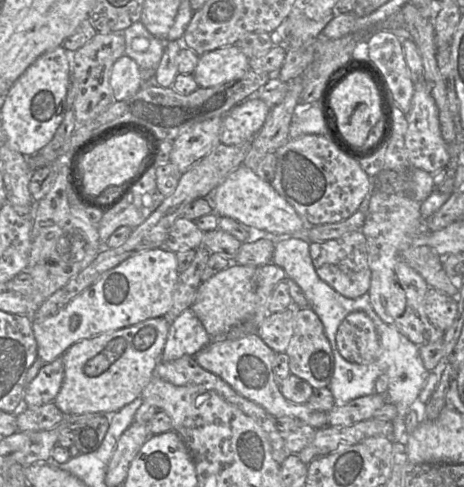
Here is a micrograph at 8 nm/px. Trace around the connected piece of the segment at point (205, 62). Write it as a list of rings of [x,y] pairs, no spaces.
[[[230,45],[200,55],[192,76],[199,88],[209,88],[241,79],[249,70],[249,58]]]

